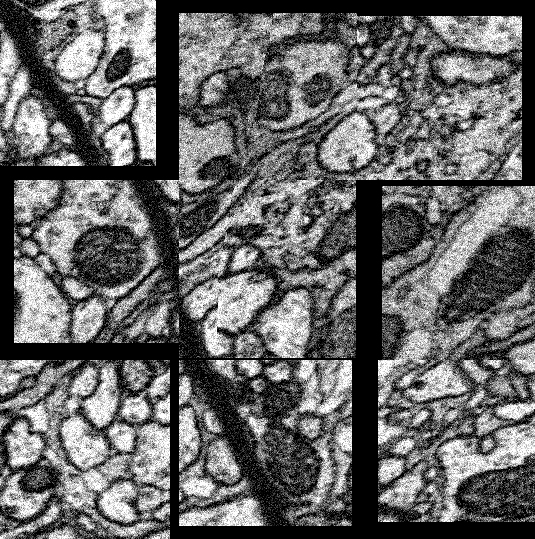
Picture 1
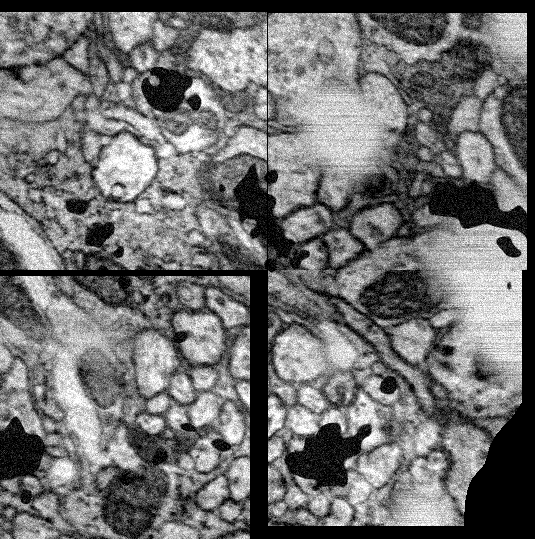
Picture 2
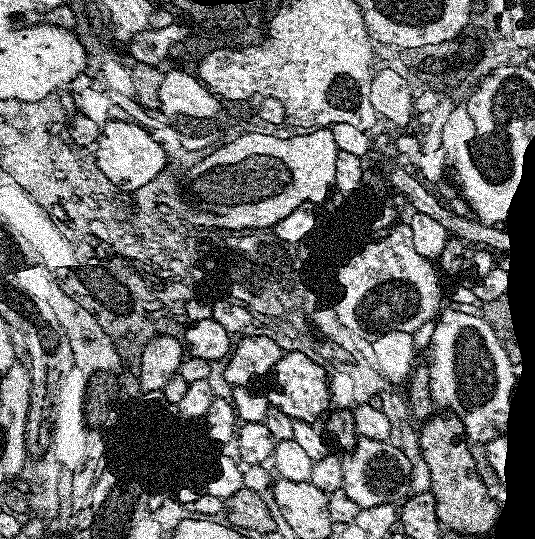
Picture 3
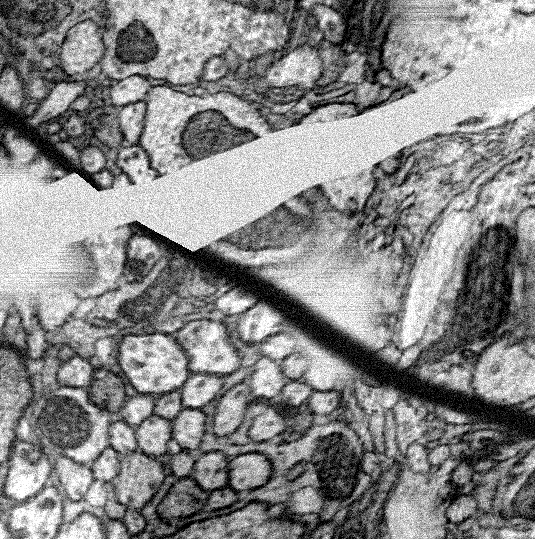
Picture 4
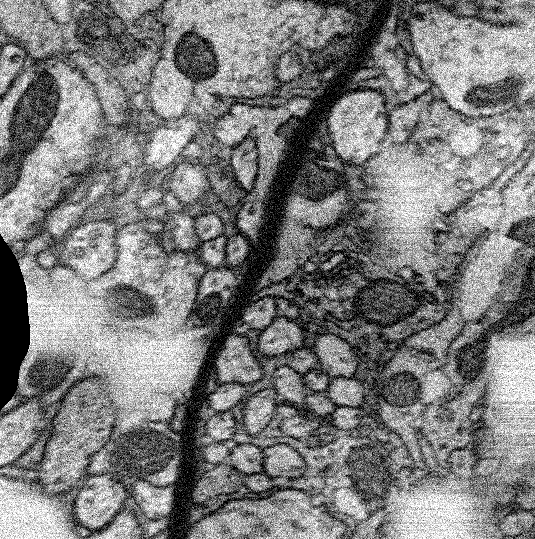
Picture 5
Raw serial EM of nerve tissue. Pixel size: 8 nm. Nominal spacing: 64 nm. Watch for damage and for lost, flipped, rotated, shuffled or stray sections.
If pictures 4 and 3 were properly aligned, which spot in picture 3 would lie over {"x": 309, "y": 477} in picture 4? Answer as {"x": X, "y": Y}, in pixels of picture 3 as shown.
{"x": 140, "y": 513}

